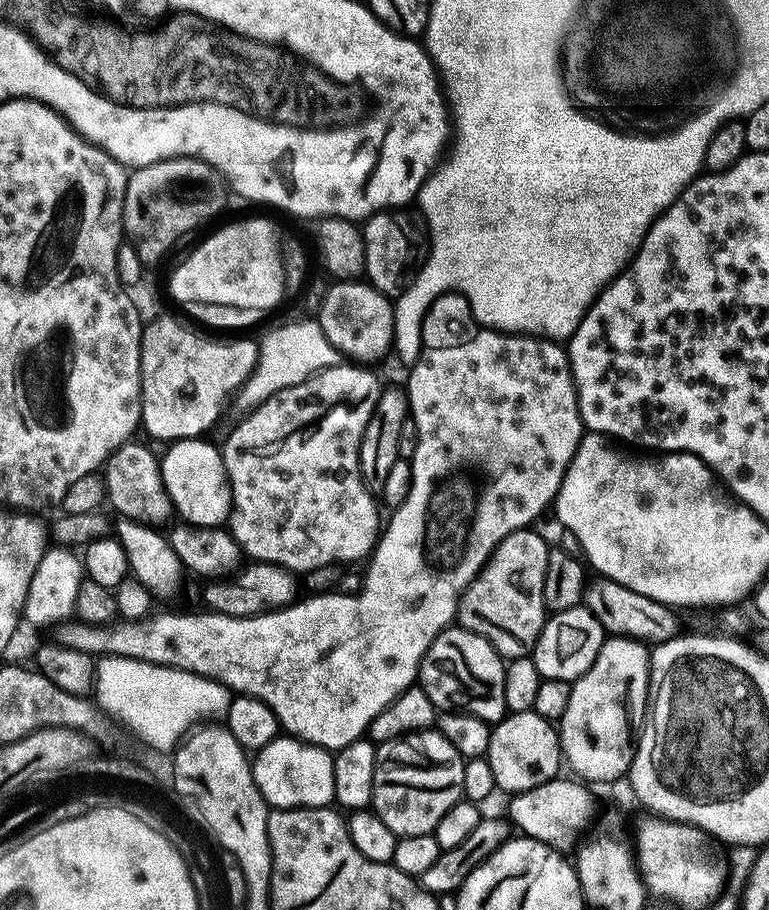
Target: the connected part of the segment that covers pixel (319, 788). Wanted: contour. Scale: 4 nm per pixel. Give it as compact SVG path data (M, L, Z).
M281 734L255 753L251 761L252 777L269 809L327 808L336 799L333 759L333 753L327 748L318 748L294 736Z

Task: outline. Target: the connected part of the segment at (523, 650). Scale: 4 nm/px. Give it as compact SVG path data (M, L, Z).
M531 527L511 532L494 550L488 565L478 573L474 582L462 594L460 608L456 611L459 627L470 630L489 640L504 658L527 656L536 647L536 639L544 628L546 609L544 606L544 583L546 582L546 562L550 551L547 544Z

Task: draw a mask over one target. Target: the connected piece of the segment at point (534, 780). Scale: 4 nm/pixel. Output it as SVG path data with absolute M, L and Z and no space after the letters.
M535 710L505 715L492 728L486 759L490 762L490 770L494 770L494 782L501 793L504 791L515 794L534 790L534 786L542 786L557 779L561 775L560 764L562 768L562 749L557 725L539 716Z

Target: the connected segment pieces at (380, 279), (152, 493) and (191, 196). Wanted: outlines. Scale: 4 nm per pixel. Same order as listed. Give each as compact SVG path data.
M381 210L373 212L362 224L364 238L364 270L363 275L367 283L377 288L383 296L395 298L408 287L413 276L416 275L422 263L422 248L420 252L420 232L412 225L408 216L403 216L400 210Z
M129 442L116 448L102 465L102 479L107 503L120 511L121 517L137 522L156 522L173 515L172 499L164 489L160 478L160 461L157 453L152 453L144 444Z
M193 156L159 160L129 175L124 195L124 230L145 266L156 264L187 232L224 208L226 184L220 171Z

